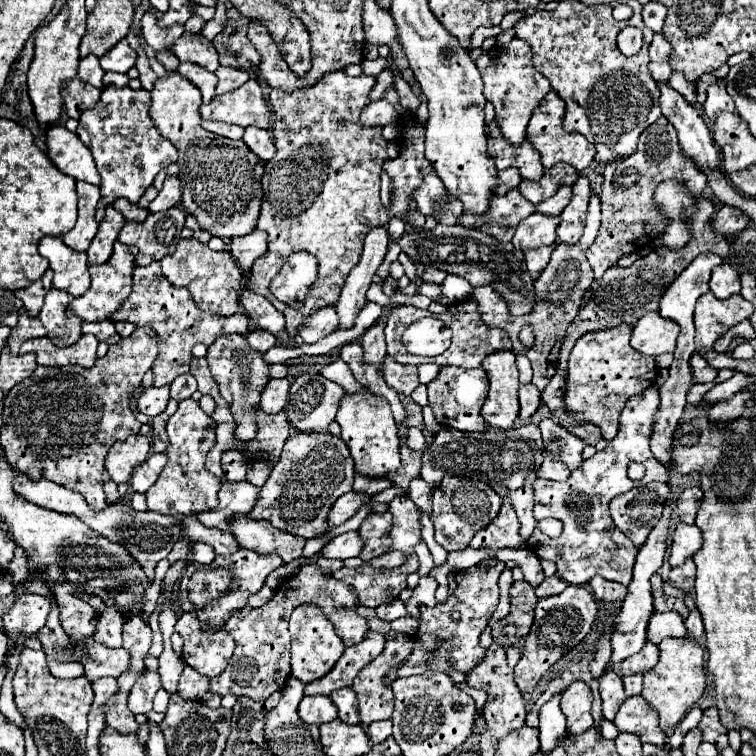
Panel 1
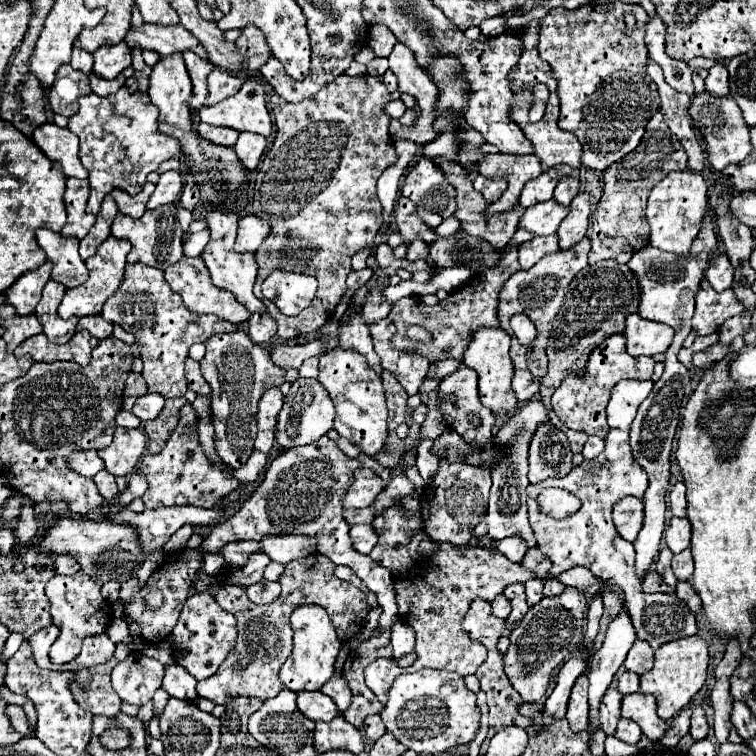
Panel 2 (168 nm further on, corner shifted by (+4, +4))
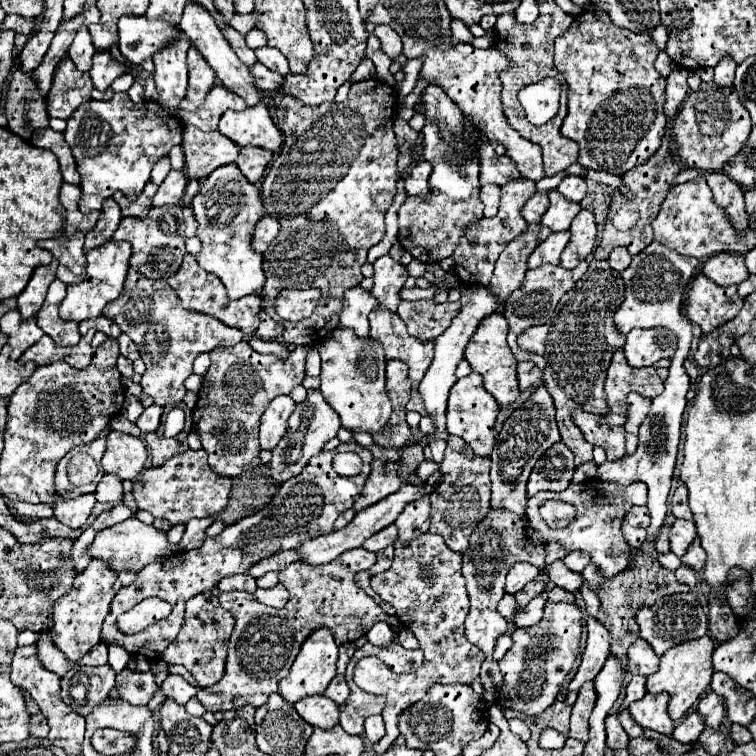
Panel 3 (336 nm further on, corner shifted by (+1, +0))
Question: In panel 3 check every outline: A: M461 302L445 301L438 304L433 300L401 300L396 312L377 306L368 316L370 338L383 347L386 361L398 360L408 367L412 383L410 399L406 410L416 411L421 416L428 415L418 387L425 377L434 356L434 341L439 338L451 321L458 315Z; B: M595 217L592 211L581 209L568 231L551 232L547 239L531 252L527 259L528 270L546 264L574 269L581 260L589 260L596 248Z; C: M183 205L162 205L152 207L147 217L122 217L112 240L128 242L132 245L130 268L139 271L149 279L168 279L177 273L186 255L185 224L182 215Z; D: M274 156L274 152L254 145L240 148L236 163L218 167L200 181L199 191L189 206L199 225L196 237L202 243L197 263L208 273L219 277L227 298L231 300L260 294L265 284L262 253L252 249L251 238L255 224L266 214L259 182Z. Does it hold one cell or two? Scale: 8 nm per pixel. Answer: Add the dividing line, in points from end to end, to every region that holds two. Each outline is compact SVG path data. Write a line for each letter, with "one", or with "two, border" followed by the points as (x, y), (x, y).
A: two, border (396, 312), (403, 321), (406, 330), (412, 336), (433, 342)
B: two, border (568, 231), (568, 240), (559, 256), (560, 263)
C: one
D: two, border (236, 163), (238, 169), (252, 183), (258, 185)

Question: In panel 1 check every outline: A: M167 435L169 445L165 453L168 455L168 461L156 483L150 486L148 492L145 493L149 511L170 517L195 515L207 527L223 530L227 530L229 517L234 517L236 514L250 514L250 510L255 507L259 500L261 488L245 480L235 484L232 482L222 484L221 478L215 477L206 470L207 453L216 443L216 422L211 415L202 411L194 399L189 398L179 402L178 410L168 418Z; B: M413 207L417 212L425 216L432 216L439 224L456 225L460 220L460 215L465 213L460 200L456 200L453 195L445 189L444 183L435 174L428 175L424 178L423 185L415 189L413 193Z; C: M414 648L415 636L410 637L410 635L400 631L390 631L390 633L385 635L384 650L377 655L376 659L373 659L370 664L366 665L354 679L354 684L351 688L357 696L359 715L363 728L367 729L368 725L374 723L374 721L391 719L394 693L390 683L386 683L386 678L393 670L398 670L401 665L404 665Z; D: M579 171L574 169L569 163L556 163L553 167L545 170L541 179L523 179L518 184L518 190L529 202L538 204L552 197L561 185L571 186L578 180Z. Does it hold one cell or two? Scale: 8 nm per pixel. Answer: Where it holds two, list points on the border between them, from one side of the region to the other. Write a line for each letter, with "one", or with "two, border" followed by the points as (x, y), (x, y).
A: two, border (222, 484), (217, 492), (217, 504), (195, 515)
B: one
C: one
D: one

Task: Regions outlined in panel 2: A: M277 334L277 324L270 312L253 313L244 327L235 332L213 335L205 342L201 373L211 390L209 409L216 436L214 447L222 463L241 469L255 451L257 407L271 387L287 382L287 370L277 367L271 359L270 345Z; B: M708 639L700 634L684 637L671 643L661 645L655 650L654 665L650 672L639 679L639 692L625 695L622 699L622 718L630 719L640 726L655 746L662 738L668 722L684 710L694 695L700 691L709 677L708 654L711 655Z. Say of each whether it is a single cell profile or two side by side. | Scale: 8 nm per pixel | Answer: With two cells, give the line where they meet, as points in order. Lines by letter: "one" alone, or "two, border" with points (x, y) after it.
A: two, border (245, 327), (246, 333), (255, 342), (267, 346)
B: two, border (639, 692), (650, 693), (655, 698), (656, 713), (667, 722)

